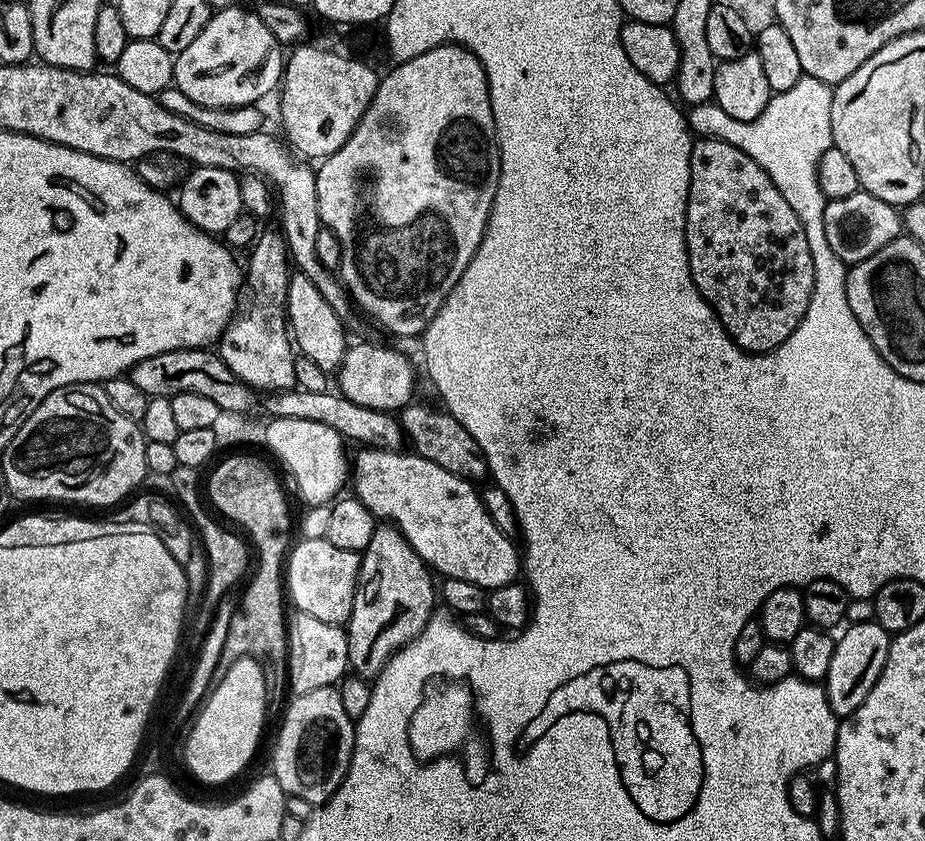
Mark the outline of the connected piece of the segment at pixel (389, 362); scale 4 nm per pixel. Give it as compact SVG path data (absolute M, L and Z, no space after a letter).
M353 343L342 358L334 379L340 383L338 392L350 402L391 414L399 413L413 403L415 396L412 395L416 392L416 372L412 369L411 358L384 344Z

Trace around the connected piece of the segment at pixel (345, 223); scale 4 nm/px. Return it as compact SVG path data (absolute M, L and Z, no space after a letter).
M439 44L436 48L428 48L426 54L418 54L418 58L399 61L395 67L393 72L383 73L378 90L366 114L362 114L354 134L350 134L348 141L337 152L324 157L315 173L320 222L336 235L338 246L342 246L338 279L352 297L353 305L359 311L361 308L378 327L385 328L396 336L416 336L427 329L450 290L457 284L458 278L466 275L468 263L476 258L476 251L489 224L494 194L500 190L500 149L498 129L488 93L488 79L480 60L469 48L459 44Z

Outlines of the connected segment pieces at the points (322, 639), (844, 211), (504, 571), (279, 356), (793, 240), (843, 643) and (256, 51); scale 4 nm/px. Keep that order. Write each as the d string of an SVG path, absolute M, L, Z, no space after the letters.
M293 611L287 617L288 630L288 678L287 687L292 696L310 694L310 690L322 690L339 685L349 671L348 634L341 625L321 622L311 614Z
M863 190L850 194L850 198L828 200L822 222L826 222L826 238L834 254L849 266L870 258L870 254L882 250L882 246L902 232L902 216L897 205L882 202L882 198L874 198L874 194Z
M361 447L358 452L350 468L354 480L356 476L355 499L360 500L377 521L391 522L433 573L441 577L462 578L462 582L474 582L474 586L485 590L506 586L517 579L516 571L522 568L521 553L519 556L510 537L490 522L490 514L486 514L473 481L450 474L450 470L442 470L438 462L430 462L408 450Z
M261 231L250 249L250 255L252 257L249 258L248 264L246 260L246 292L248 288L248 297L245 300L243 297L242 307L238 314L232 317L227 330L220 337L218 351L222 362L226 362L226 366L230 366L230 370L234 370L237 378L249 388L259 390L264 394L284 392L287 388L297 387L296 362L298 359L297 353L294 351L293 341L290 339L289 329L286 327L286 309L284 306L290 275L288 247L279 231Z
M700 138L693 143L692 157L690 158L690 190L688 191L688 205L686 206L686 222L684 223L684 237L686 238L686 250L688 251L688 269L694 278L694 286L702 294L702 298L708 301L708 305L716 311L716 317L722 322L722 326L728 331L728 336L745 352L772 352L802 322L806 314L808 304L812 300L814 290L814 258L810 258L810 245L806 242L806 230L802 222L798 222L798 214L790 210L790 205L782 194L778 194L778 186L770 182L766 170L754 162L740 149L726 141Z
M850 624L843 629L844 633L839 633L834 658L830 658L830 670L822 681L824 693L837 718L848 716L866 702L866 694L870 694L874 682L878 682L882 674L882 666L886 666L890 643L890 634L881 624Z
M239 6L222 8L213 11L206 22L202 34L186 46L175 57L174 86L186 94L190 102L198 102L203 108L237 108L247 104L260 102L267 92L275 93L282 83L286 52L282 45L274 38L274 34L266 28L255 11Z

